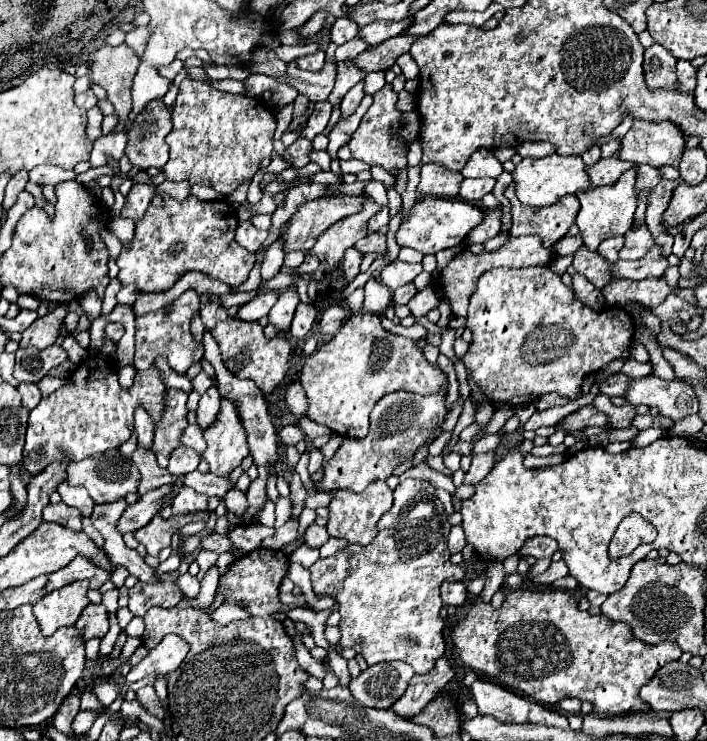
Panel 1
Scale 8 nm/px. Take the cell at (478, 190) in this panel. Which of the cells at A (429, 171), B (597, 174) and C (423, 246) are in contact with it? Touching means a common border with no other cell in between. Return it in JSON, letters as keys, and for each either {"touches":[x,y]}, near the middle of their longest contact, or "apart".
{"A":{"touches":[458,187]},"B":"apart","C":{"touches":[466,201]}}

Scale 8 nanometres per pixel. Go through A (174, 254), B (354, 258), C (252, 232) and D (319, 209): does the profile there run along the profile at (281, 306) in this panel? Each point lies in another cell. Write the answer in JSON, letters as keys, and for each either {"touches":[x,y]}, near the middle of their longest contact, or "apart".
{"A":"apart","B":"apart","C":"apart","D":"apart"}

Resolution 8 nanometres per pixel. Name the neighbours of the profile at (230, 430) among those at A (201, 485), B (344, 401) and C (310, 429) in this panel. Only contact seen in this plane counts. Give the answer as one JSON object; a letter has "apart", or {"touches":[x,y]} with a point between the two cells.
{"A":{"touches":[217,474]},"B":"apart","C":"apart"}

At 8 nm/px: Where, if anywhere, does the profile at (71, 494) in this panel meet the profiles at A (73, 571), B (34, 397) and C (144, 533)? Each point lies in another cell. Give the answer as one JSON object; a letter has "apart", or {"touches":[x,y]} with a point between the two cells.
{"A":"apart","B":"apart","C":"apart"}

